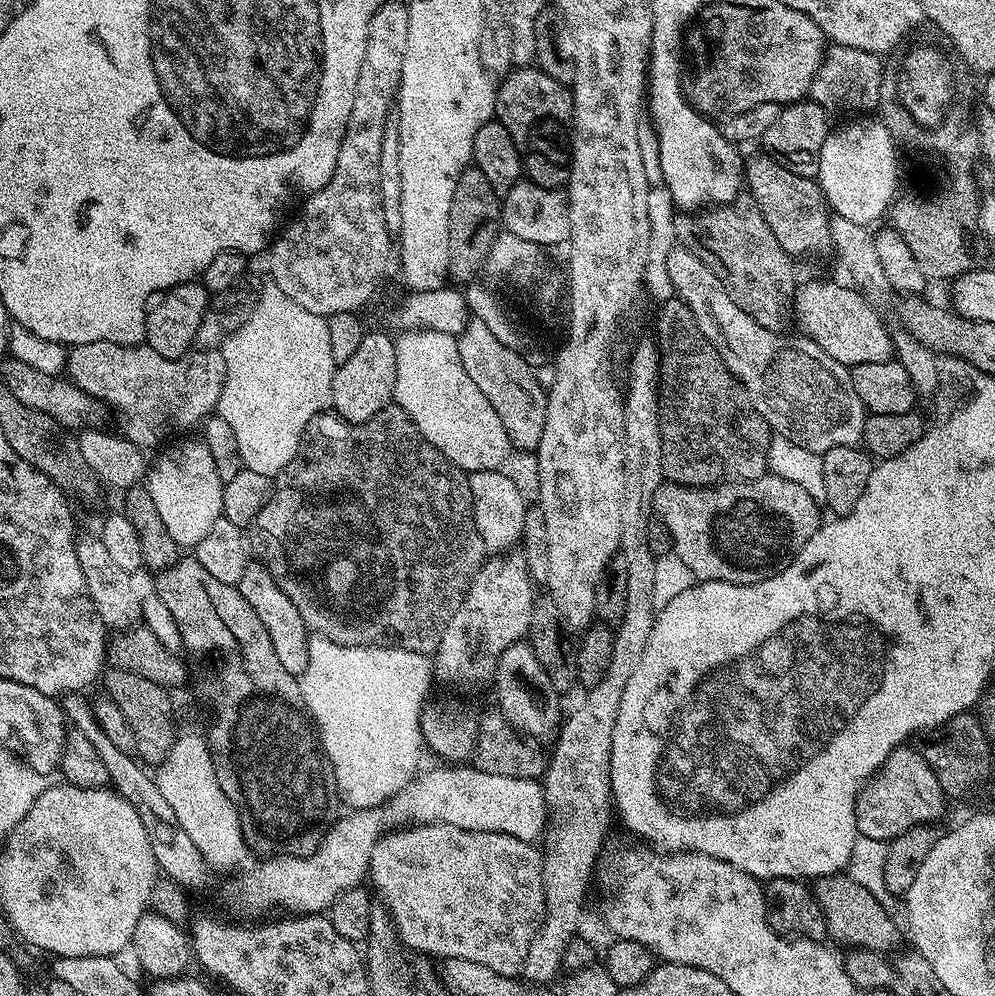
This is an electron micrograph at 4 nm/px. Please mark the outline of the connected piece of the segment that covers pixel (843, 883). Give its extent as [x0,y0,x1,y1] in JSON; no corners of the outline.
[815,874,902,953]

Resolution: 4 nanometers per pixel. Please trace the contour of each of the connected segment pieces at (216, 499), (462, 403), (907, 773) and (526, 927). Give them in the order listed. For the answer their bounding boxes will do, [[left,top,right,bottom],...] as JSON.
[[146,439,225,550],[395,328,514,474],[856,746,946,842],[370,824,544,978]]

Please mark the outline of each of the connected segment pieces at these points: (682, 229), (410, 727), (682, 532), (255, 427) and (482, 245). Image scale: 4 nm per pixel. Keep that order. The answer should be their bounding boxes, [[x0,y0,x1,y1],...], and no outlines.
[[676,194,798,334],[298,635,434,810],[652,474,822,584],[218,282,336,478],[448,166,501,284]]

